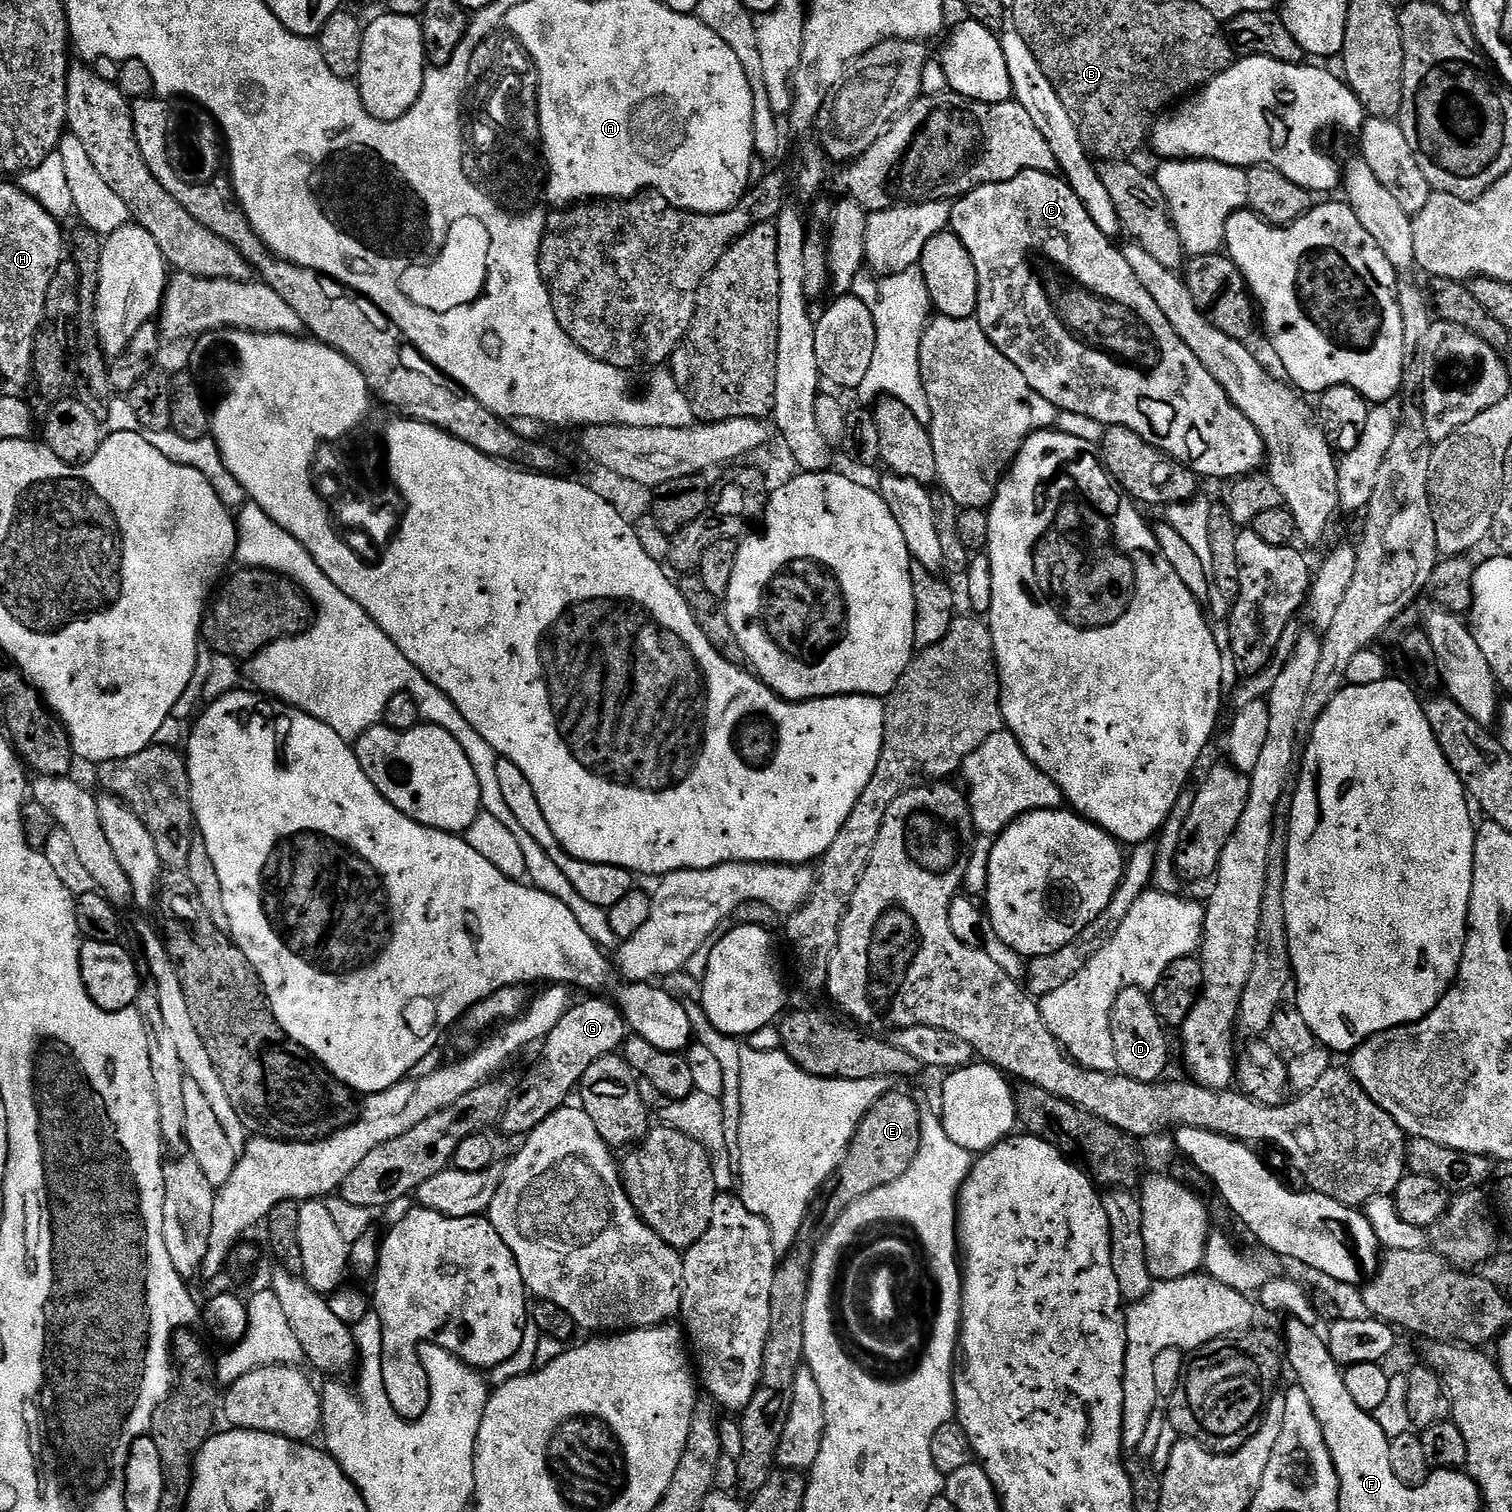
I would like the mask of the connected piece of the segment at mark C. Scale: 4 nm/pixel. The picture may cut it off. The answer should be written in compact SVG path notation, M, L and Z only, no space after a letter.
M1023 172L1006 182L978 186L973 192L959 197L951 209L951 231L955 232L962 246L970 250L970 258L974 258L974 266L978 270L978 306L974 318L997 350L1010 358L1018 370L1022 370L1022 378L1026 378L1029 388L1039 399L1041 396L1060 412L1086 414L1086 418L1094 418L1106 426L1134 430L1138 438L1146 438L1150 446L1174 457L1179 464L1186 465L1200 478L1213 476L1217 482L1223 482L1237 476L1250 476L1259 469L1256 468L1259 464L1261 467L1265 463L1264 439L1258 430L1254 430L1254 422L1250 422L1250 418L1246 418L1246 414L1242 414L1242 410L1230 402L1226 390L1214 382L1214 374L1210 374L1210 370L1206 370L1206 366L1194 358L1190 346L1178 338L1174 326L1166 322L1166 314L1158 310L1158 302L1150 298L1146 286L1138 282L1138 274L1130 270L1130 262L1126 262L1123 251L1119 247L1115 248L1110 237L1094 226L1094 218L1086 214L1086 206L1082 206L1078 194L1074 194L1072 187L1063 178L1051 172Z

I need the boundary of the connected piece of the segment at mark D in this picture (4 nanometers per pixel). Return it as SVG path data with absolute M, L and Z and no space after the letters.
M1123 988L1112 1009L1114 1058L1121 1076L1138 1082L1155 1084L1168 1068L1168 1036L1166 1025L1152 1005L1151 995L1143 988Z

